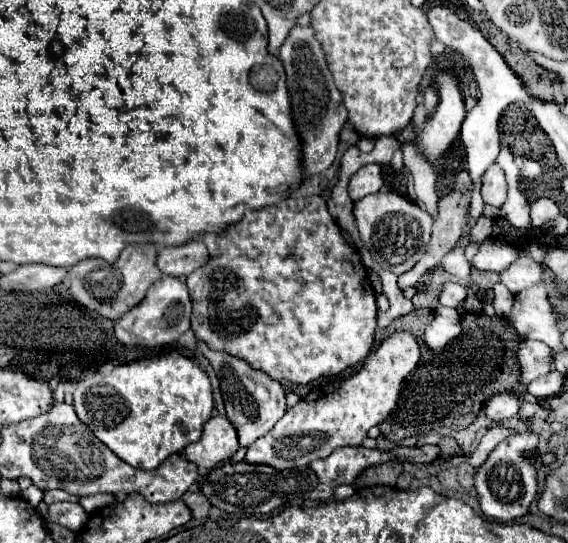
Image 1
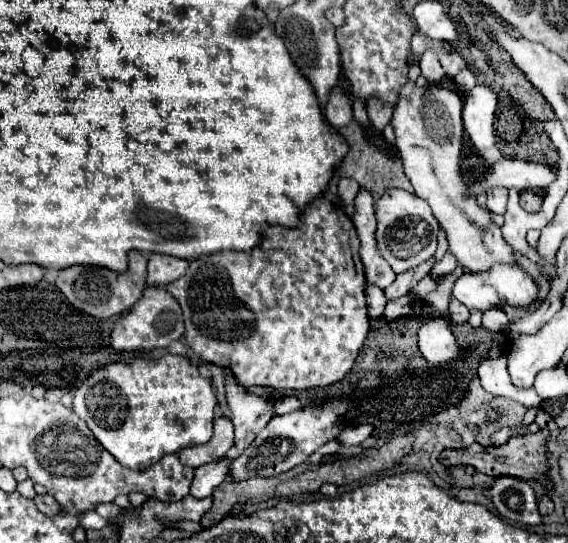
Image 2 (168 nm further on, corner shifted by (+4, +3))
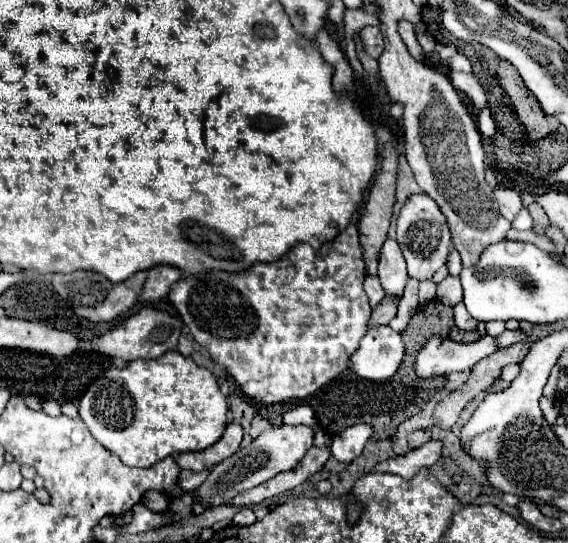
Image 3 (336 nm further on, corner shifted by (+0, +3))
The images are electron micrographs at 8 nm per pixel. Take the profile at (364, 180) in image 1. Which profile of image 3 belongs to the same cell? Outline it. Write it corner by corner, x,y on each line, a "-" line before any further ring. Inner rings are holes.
386,237
382,249
380,249
380,261
378,261
378,277
384,285
384,291
388,295
398,295
402,297
402,291
406,287
406,263
404,257
400,255
400,247

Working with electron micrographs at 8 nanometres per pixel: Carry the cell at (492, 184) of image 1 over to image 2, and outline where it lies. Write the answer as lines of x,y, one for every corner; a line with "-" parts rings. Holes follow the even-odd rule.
488,189
486,193
488,193
488,209
492,213
504,215
508,203
508,189

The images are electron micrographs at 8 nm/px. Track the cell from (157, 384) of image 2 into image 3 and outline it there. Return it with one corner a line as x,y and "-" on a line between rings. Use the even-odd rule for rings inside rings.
166,351
158,359
136,359
124,367
110,367
88,387
78,409
80,419
96,441
118,455
124,465
152,467
164,457
176,457
186,451
200,451
214,445
224,433
228,403
216,383
216,377
208,369
200,367
192,357
184,357
178,351

